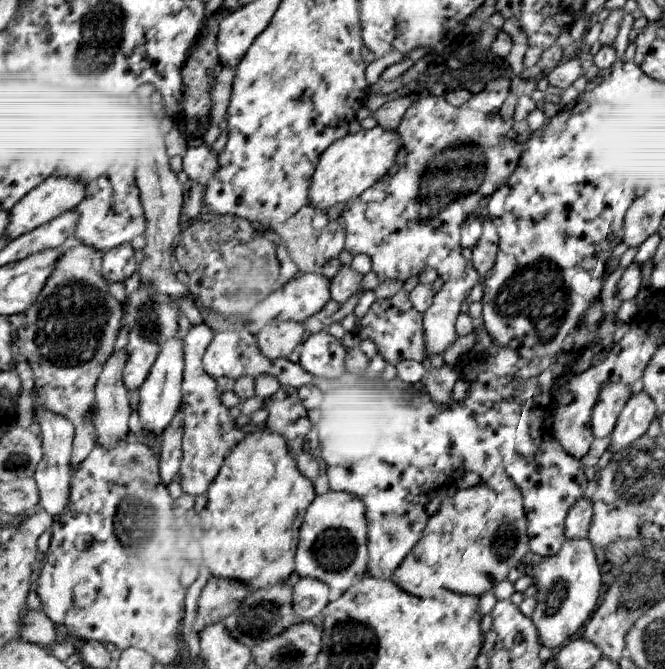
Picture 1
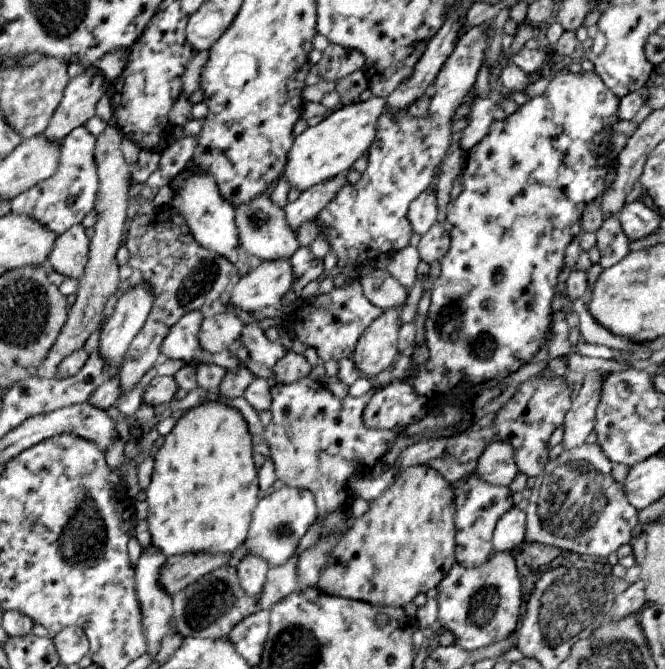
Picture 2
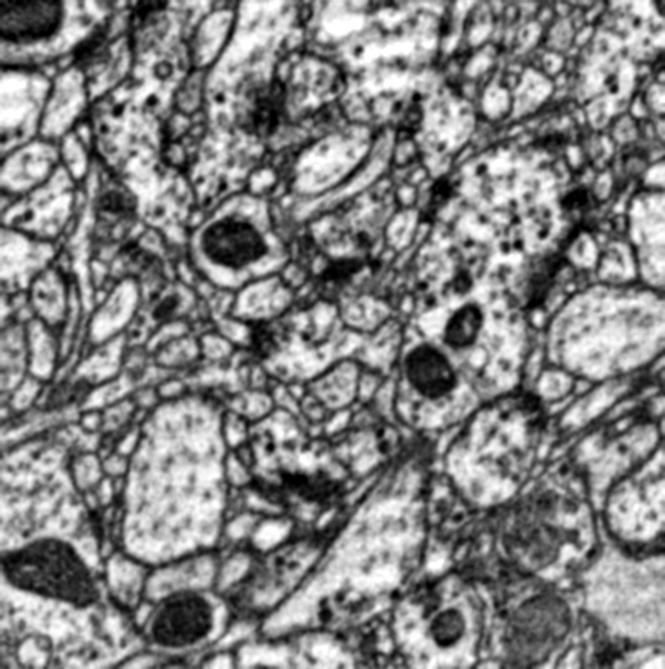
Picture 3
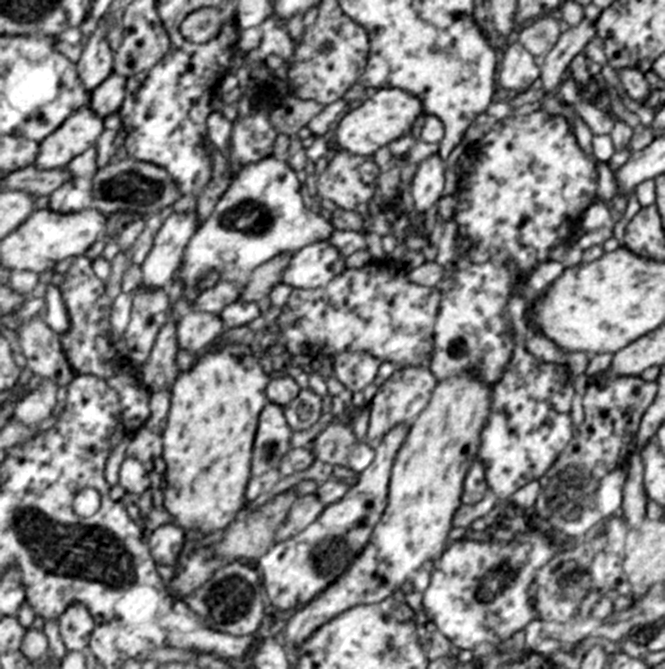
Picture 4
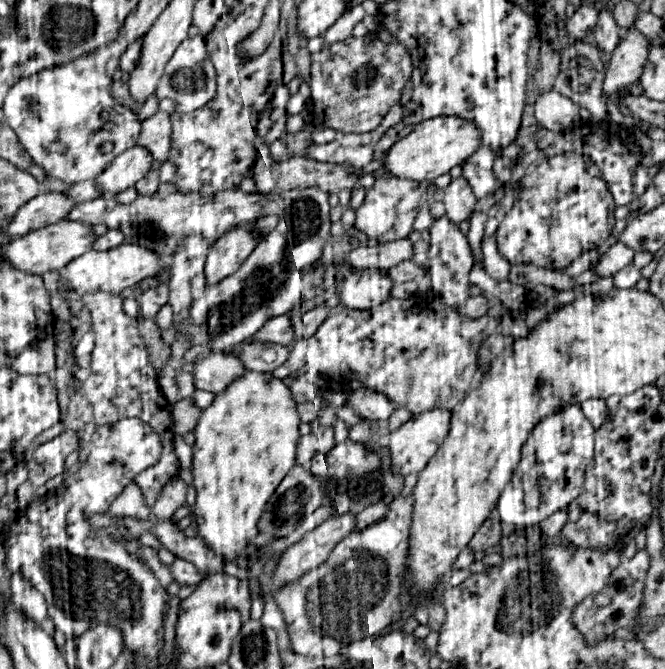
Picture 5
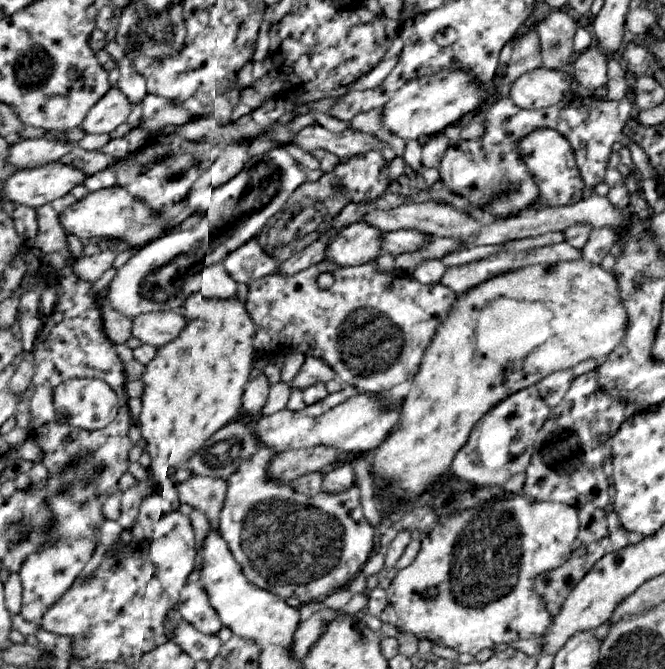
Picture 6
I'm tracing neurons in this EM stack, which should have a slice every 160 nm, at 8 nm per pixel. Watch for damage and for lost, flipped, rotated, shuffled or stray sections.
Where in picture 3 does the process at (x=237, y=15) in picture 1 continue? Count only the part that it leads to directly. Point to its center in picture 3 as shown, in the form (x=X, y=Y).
(x=210, y=40)

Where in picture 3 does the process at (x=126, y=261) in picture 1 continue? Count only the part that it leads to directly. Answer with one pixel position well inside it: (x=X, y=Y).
(x=49, y=296)

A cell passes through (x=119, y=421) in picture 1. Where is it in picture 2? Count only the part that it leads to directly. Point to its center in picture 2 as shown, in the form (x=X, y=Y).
(x=102, y=280)

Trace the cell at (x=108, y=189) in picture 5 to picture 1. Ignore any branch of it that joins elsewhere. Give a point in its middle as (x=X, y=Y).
(x=58, y=195)

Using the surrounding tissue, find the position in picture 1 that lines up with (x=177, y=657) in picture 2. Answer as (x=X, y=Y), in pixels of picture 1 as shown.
(x=244, y=668)

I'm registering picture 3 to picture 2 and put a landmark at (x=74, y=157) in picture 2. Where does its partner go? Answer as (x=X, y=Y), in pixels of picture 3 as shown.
(x=51, y=174)

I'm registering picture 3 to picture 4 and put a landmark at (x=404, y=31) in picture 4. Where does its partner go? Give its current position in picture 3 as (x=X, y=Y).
(x=385, y=59)

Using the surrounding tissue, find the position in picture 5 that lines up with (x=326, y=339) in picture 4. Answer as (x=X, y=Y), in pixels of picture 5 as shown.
(x=352, y=369)

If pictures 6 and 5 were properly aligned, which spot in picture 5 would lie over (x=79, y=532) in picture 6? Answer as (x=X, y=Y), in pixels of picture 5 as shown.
(x=133, y=582)

